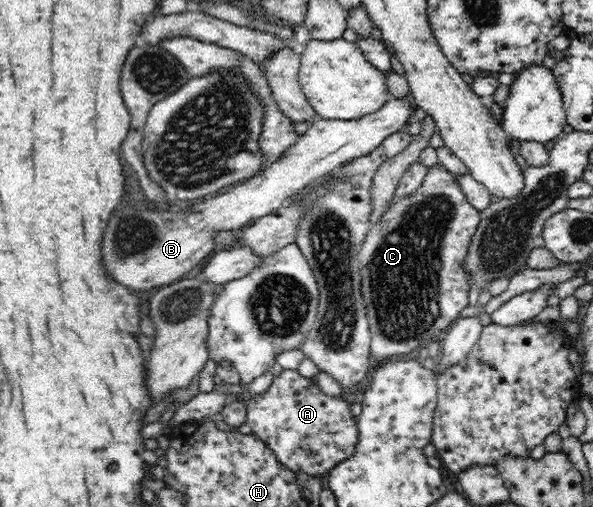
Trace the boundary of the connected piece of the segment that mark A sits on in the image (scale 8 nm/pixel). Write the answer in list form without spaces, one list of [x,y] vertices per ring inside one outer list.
[[[283,369],[267,389],[243,401],[247,423],[292,472],[321,478],[355,453],[359,430],[351,405],[341,395],[327,395],[315,378],[303,377],[298,369]]]

